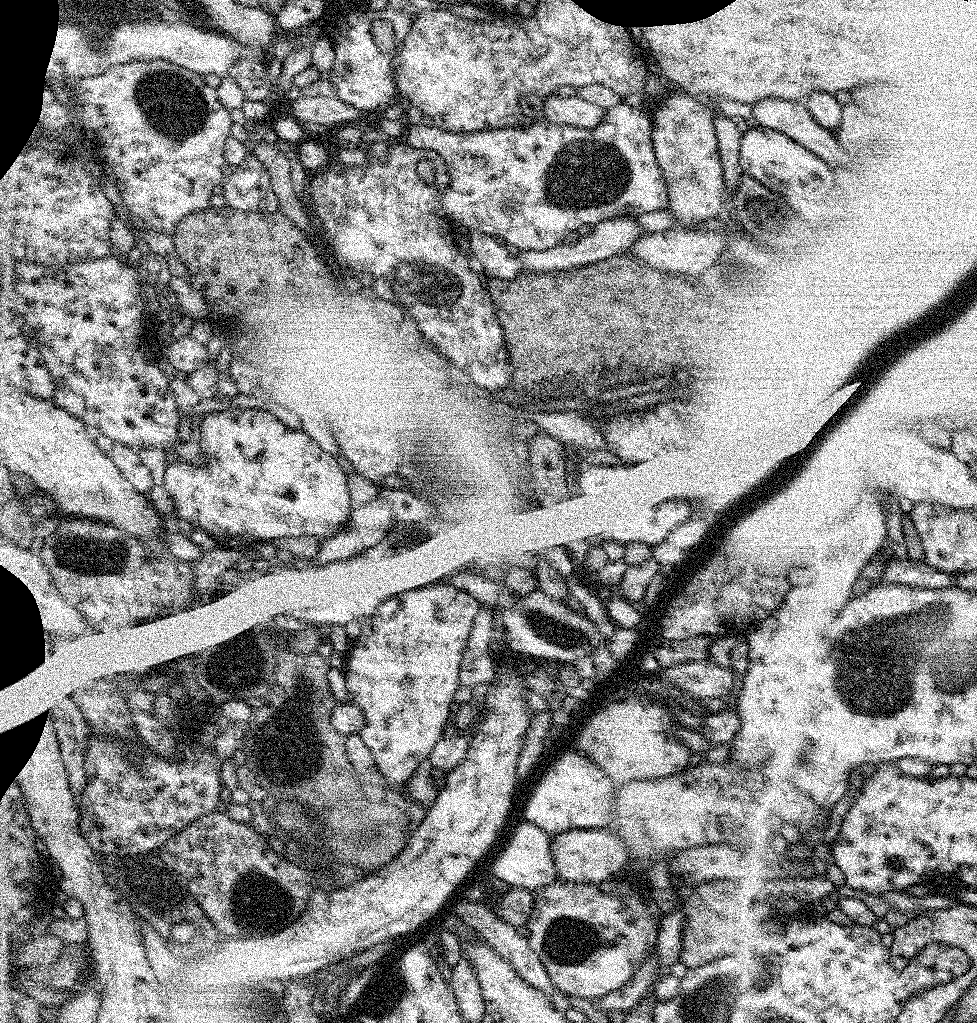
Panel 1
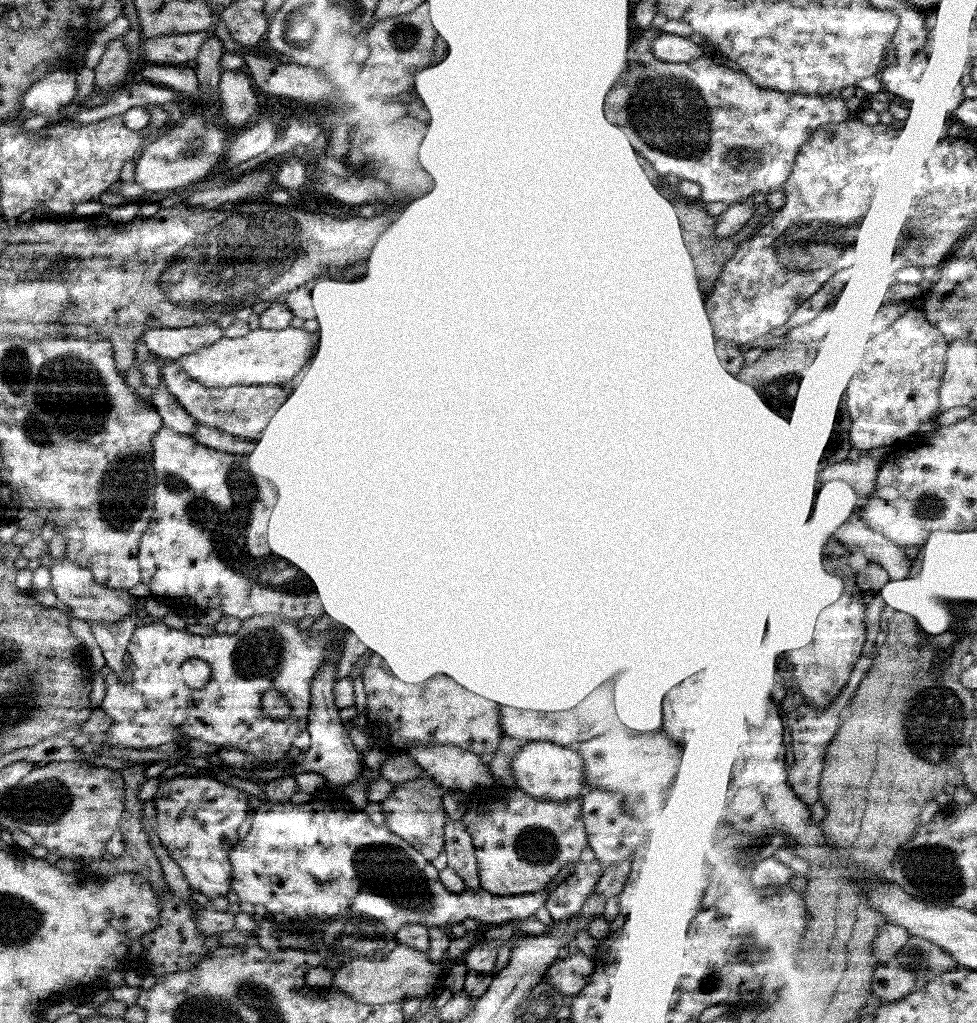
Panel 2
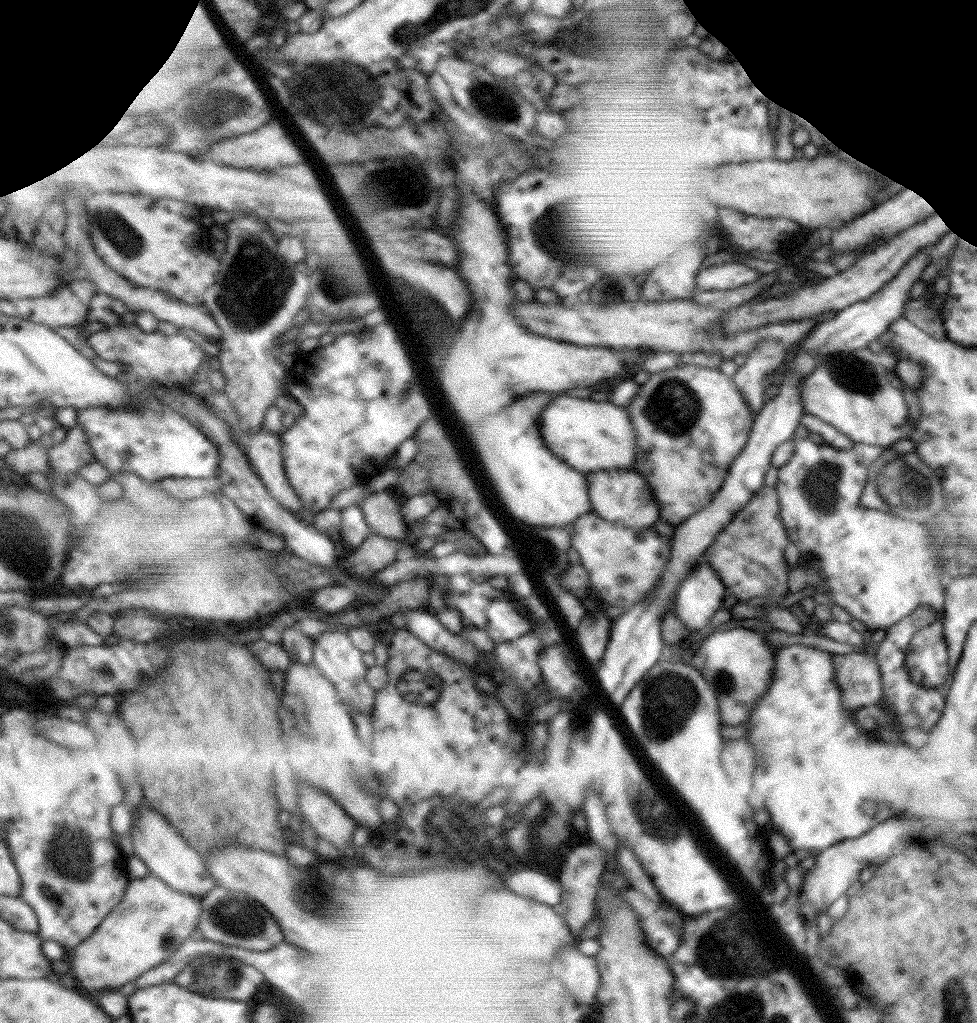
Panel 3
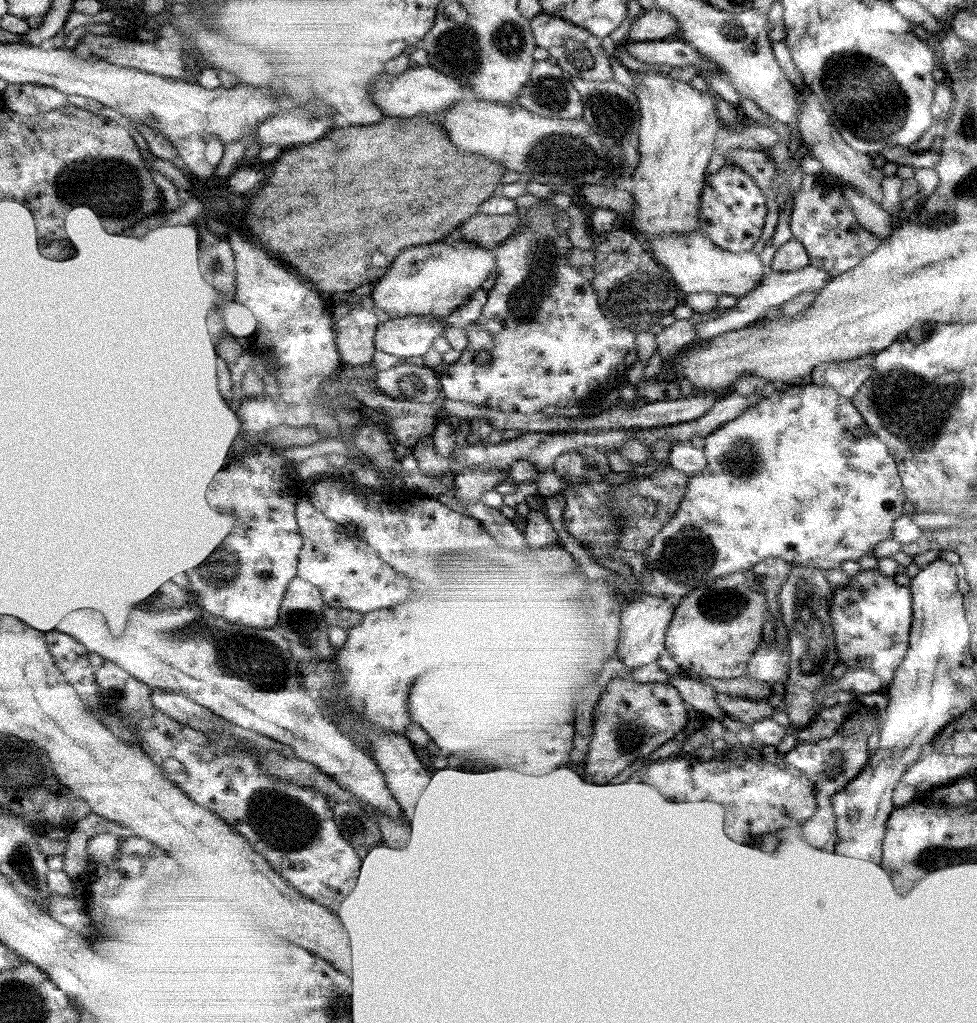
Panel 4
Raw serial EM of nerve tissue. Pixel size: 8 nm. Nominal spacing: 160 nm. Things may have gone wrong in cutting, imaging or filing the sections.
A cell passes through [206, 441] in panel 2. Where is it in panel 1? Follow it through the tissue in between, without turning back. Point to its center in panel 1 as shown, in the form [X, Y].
[902, 573]

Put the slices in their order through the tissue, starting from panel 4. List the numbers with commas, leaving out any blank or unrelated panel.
4, 3, 1, 2

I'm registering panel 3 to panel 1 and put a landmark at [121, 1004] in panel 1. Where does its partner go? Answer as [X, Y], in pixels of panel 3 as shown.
[412, 1]

